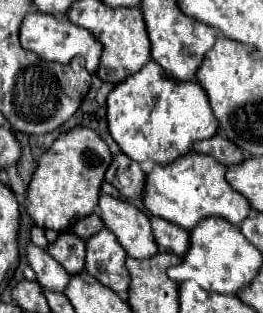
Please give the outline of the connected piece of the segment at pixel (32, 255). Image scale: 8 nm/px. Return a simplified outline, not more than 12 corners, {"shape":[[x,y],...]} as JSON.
{"shape":[[25,246],[41,286],[65,290],[69,274],[45,250]]}

